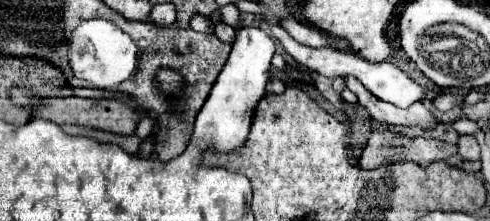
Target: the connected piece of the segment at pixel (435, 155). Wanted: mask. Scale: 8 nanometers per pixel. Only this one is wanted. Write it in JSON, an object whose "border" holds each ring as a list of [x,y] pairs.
{"border":[[[380,124],[380,130],[374,130],[366,148],[362,150],[358,168],[360,170],[374,170],[386,164],[396,164],[402,160],[410,160],[422,168],[430,166],[438,160],[448,160],[454,152],[444,148],[444,142],[430,140],[430,138],[408,138],[400,134],[392,134],[386,124]]]}

